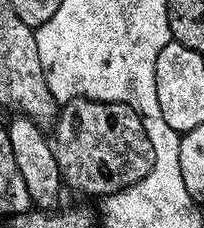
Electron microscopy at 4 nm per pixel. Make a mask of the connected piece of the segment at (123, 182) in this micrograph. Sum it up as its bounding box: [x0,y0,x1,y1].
[51,97,153,199]

